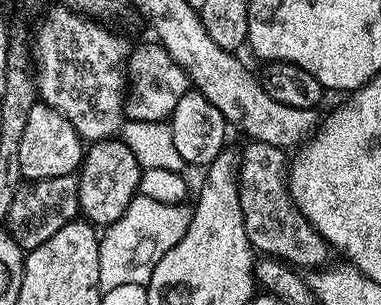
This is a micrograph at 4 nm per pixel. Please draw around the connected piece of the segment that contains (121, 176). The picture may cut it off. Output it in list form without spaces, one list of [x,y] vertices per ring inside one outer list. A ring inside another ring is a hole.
[[[109,138],[107,140],[97,140],[87,145],[84,159],[80,161],[78,175],[78,202],[80,203],[80,216],[93,226],[107,226],[118,222],[122,214],[126,214],[126,206],[138,195],[141,166],[138,158],[134,158],[134,153],[130,146],[124,144],[123,139]]]

